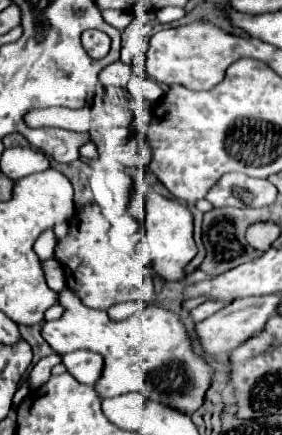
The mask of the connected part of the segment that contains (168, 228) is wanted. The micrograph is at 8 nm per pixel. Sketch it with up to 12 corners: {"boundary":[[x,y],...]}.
{"boundary":[[146,191],[144,241],[152,267],[182,281],[198,253],[192,213]]}

